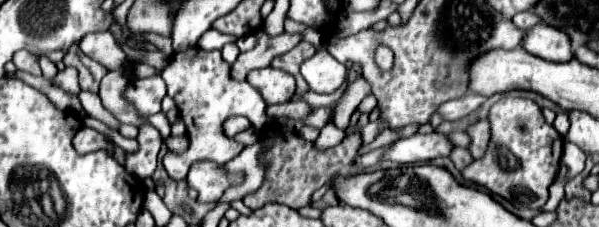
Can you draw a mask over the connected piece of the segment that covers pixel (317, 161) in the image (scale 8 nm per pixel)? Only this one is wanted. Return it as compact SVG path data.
M270 121L264 131L260 131L262 139L272 139L272 149L268 151L268 161L272 161L272 165L268 165L268 181L264 181L262 189L256 191L254 195L246 195L244 203L250 209L260 209L266 203L280 203L286 205L290 209L300 209L312 203L312 193L318 191L324 183L328 183L338 171L346 171L352 165L354 155L360 149L360 135L352 133L346 135L344 141L332 149L326 151L316 151L312 147L312 143L300 139L300 135L294 133L284 133L276 121Z

